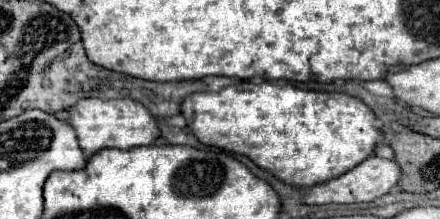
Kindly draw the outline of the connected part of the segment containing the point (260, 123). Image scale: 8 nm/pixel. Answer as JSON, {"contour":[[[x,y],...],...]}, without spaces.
{"contour":[[[284,80],[243,81],[221,92],[195,92],[183,100],[181,112],[203,144],[245,154],[257,166],[299,188],[311,188],[353,170],[385,142],[375,126],[377,116],[363,100],[295,88]]]}

